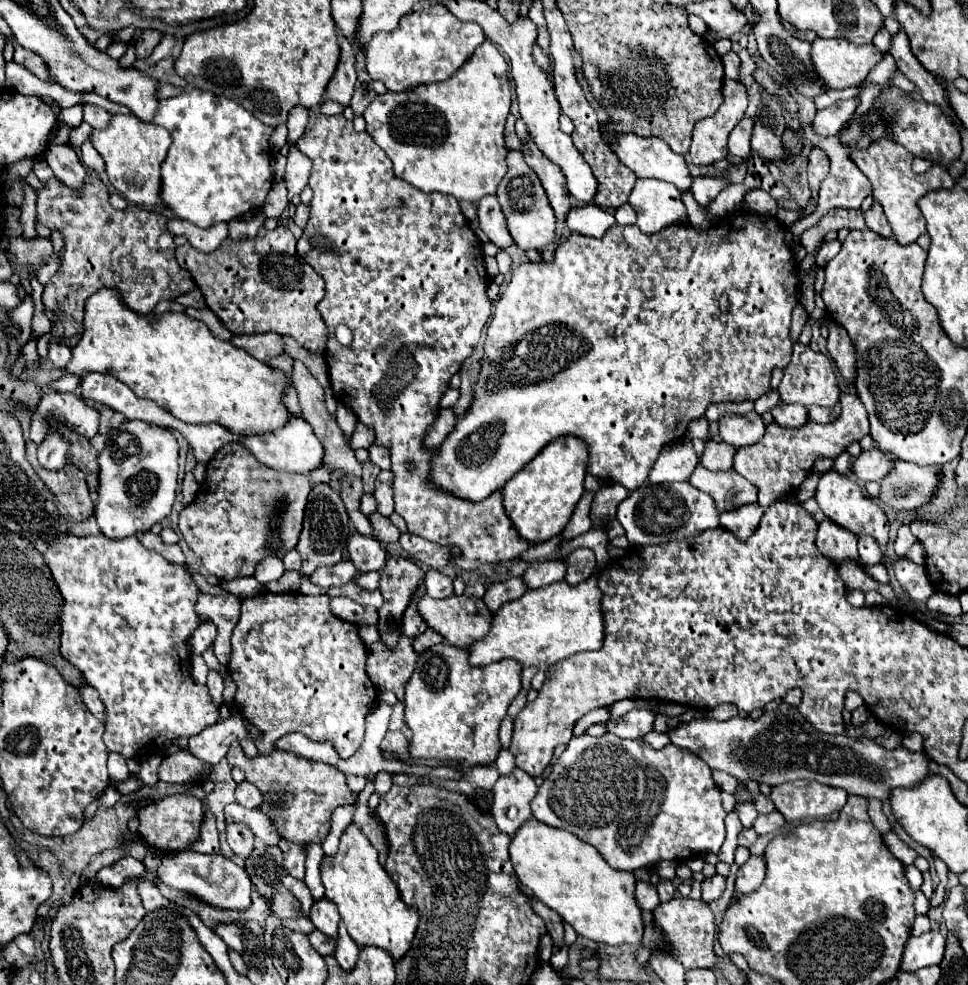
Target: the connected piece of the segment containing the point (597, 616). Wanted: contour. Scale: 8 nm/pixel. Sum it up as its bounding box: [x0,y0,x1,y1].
[470,576,604,670]

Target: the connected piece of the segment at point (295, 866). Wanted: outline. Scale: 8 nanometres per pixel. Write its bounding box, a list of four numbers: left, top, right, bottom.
[280,838,306,880]

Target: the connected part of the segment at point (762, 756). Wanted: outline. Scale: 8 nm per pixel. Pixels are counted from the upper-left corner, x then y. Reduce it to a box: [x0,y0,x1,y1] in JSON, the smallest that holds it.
[666,704,930,802]

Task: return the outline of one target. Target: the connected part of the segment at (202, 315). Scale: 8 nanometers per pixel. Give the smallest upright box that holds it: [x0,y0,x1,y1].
[186,308,232,340]

